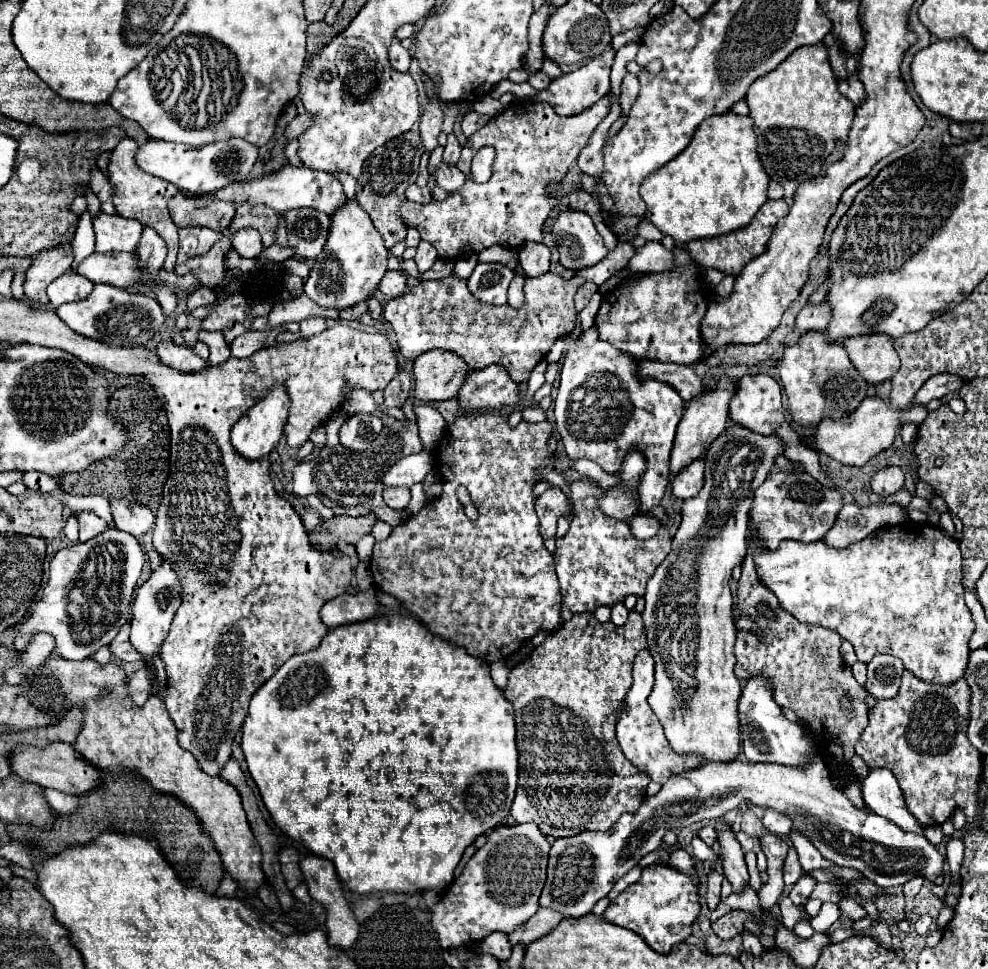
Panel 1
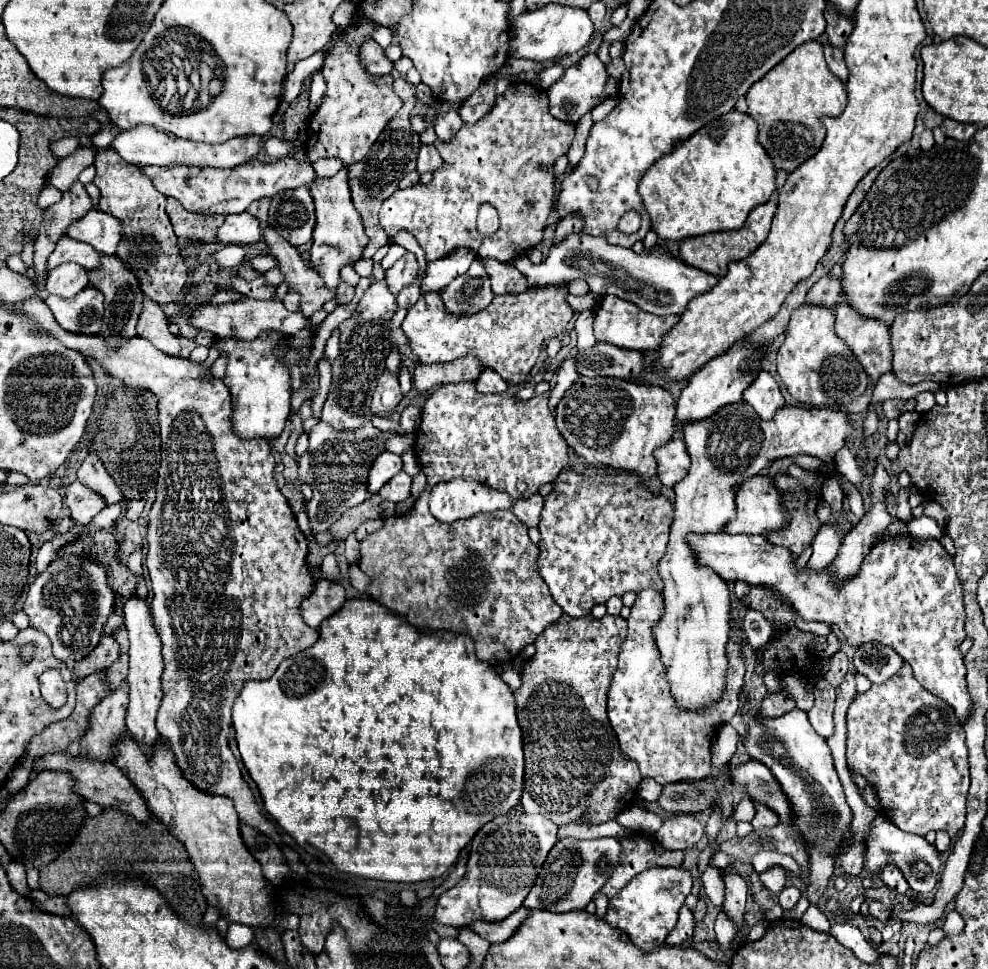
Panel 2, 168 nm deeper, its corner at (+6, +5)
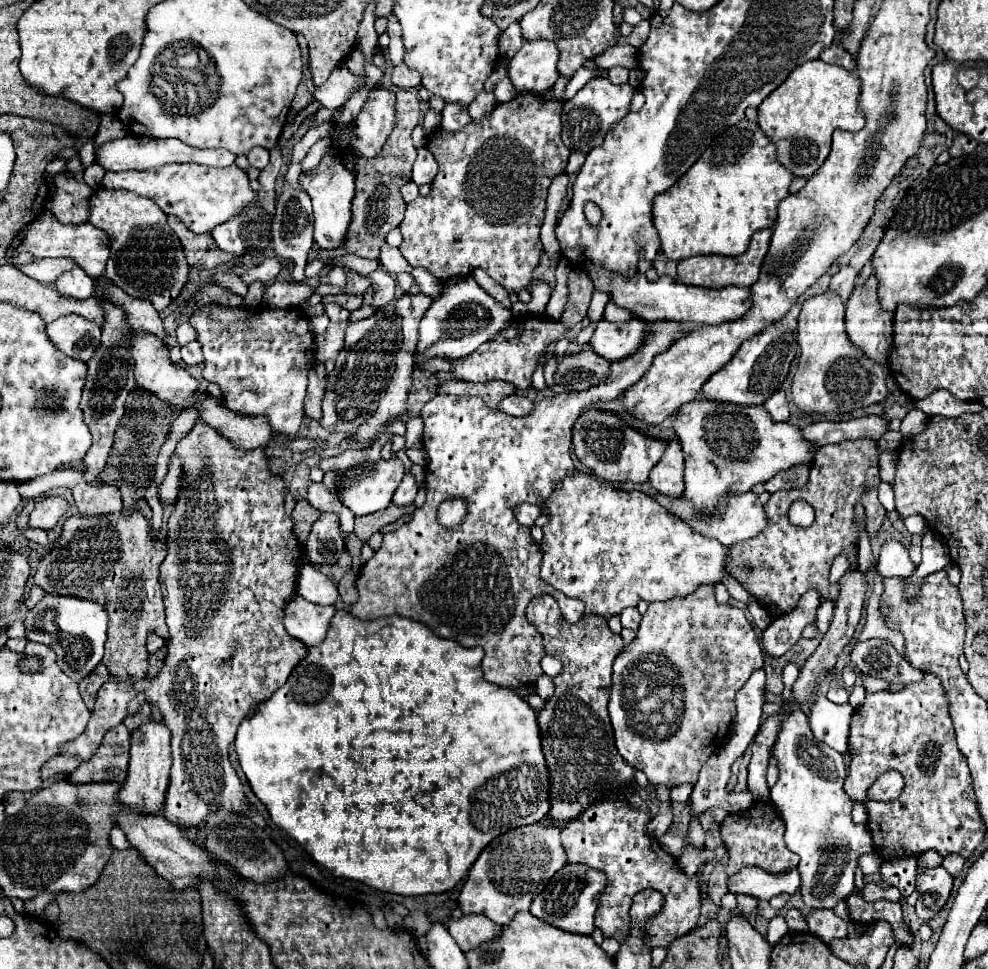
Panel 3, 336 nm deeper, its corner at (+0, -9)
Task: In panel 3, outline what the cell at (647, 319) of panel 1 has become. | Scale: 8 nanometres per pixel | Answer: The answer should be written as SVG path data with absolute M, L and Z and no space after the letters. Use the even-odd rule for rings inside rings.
M601 319L589 345L593 351L597 351L597 355L603 355L603 359L619 361L635 353L641 347L645 335L647 331L643 319L631 319L625 323L609 323Z

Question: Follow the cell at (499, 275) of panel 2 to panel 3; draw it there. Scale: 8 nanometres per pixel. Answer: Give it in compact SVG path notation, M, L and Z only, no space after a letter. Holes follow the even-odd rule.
M475 269L473 271L473 279L479 283L479 287L483 287L483 291L487 291L495 301L499 301L503 307L511 309L511 301L509 301L509 293L499 285L495 283L483 269Z

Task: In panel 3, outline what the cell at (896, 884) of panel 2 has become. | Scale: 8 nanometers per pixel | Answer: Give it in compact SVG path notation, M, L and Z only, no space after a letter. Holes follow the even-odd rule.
M915 857L907 859L891 859L881 865L881 877L887 885L893 885L901 891L903 897L911 895L915 889L915 875L917 875L917 861Z

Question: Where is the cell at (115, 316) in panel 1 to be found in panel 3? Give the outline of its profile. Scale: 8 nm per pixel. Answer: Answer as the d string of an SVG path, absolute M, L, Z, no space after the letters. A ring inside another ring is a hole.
M65 315L61 319L55 319L47 323L47 335L59 351L73 359L89 361L95 347L99 345L99 325L93 321L87 321L79 315Z

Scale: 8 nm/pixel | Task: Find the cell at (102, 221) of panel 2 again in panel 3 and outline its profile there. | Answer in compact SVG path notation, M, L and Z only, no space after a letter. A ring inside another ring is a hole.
M45 211L37 221L33 221L23 239L23 249L29 251L37 259L51 259L51 257L67 257L73 259L89 277L99 277L105 271L105 263L109 257L109 237L91 227L91 223L83 225L63 225L55 219L51 211Z

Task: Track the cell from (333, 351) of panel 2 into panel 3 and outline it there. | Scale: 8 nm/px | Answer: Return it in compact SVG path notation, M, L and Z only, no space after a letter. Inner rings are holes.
M325 303L325 313L331 319L331 323L343 323L349 319L349 311L337 303Z

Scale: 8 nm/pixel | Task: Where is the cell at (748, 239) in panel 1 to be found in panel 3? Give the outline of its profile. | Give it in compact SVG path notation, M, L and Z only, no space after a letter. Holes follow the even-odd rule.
M761 229L757 233L753 233L749 249L739 255L739 257L719 257L719 255L701 255L701 257L689 257L677 263L677 277L681 283L687 285L695 285L695 287L707 287L707 289L719 289L719 287L751 287L757 277L759 277L759 269L763 263L763 257L769 249L769 239L771 239L771 229Z

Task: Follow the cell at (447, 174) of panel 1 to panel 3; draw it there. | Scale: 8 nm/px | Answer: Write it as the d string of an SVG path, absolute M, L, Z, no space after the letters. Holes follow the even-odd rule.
M425 147L417 149L417 159L413 165L413 183L417 183L417 185L431 183L435 175L437 175L437 161L431 155L431 151Z

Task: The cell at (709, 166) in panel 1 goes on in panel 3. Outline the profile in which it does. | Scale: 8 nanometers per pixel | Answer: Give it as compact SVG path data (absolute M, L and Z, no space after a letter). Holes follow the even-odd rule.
M741 119L729 127L669 191L653 201L653 223L667 259L745 253L755 231L775 225L777 205L789 195L793 175L775 161L775 145L757 123Z

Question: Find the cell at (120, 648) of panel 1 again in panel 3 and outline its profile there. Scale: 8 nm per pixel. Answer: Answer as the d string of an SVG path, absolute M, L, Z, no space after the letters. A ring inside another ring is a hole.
M99 665L99 667L95 667L95 671L93 671L91 675L87 675L87 679L83 679L83 681L79 683L81 697L83 697L83 701L85 701L85 705L87 705L89 709L93 709L95 695L97 695L97 691L99 691L99 687L101 687L105 681L109 681L109 679L111 679L111 675L109 675L107 667L105 667L105 665Z

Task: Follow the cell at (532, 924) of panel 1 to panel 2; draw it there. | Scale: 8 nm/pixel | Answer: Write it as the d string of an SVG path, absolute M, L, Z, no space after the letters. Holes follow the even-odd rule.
M521 907L517 909L513 915L509 915L507 919L503 921L495 921L495 923L487 923L487 921L475 921L471 925L471 929L481 935L483 939L487 939L491 945L497 945L497 943L505 943L505 939L509 939L515 929L529 917L529 909L527 907Z

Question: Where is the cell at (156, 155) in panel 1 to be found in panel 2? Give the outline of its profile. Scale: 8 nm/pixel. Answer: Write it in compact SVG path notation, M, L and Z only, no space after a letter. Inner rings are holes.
M137 127L123 131L115 137L111 147L131 165L139 167L149 167L149 165L193 165L193 167L211 167L211 169L231 169L237 167L257 155L261 149L261 137L257 135L247 135L247 137L233 137L225 143L209 145L209 143L195 143L195 141L185 141L179 137L173 137L169 133L155 131L153 127Z

